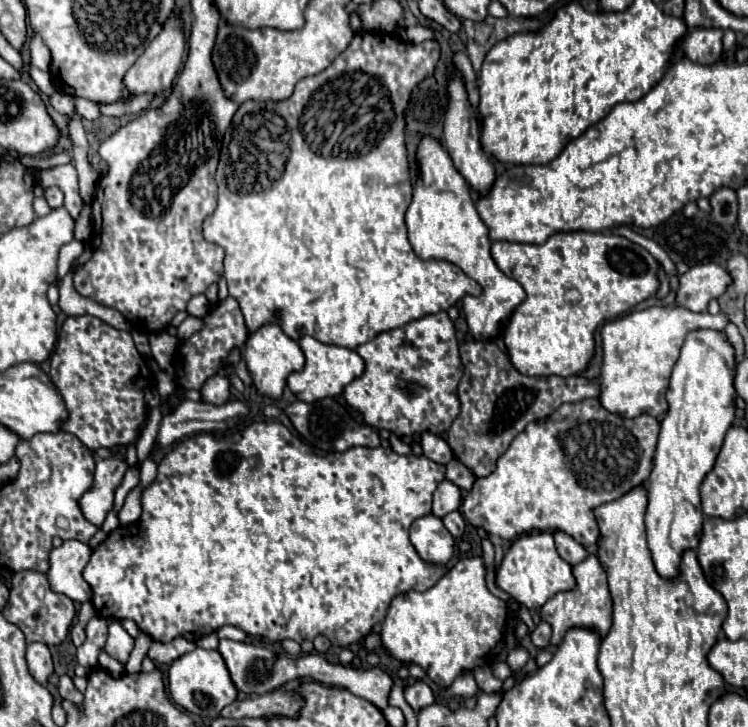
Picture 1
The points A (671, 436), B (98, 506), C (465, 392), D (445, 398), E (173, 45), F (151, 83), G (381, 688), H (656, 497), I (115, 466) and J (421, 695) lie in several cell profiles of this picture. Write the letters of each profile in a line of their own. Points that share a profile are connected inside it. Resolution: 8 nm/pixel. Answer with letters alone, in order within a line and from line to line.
A H
B I
C
D
E F
G
J

